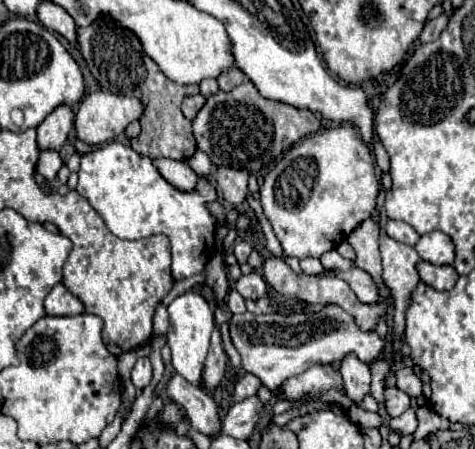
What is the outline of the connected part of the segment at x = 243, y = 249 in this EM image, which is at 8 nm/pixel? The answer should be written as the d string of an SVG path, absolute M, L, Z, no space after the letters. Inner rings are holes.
M239 241L239 243L235 245L235 249L233 249L233 253L235 253L235 257L237 257L237 263L245 263L245 261L249 259L251 251L253 251L251 243L247 243L247 241Z

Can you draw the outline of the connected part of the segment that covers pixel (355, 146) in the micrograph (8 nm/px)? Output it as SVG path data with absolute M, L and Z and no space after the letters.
M339 125L305 137L301 143L289 149L283 159L277 161L275 167L265 175L259 193L263 211L271 221L275 237L279 239L285 255L297 257L301 261L305 257L319 259L323 253L335 249L341 241L345 241L347 235L365 219L369 219L377 207L377 191L379 179L375 175L375 159L371 149L361 141L355 127Z

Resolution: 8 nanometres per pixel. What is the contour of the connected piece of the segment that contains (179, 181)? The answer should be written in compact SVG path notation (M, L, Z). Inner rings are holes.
M153 159L153 165L179 191L193 191L197 187L197 175L189 169L187 161L173 161L173 159Z

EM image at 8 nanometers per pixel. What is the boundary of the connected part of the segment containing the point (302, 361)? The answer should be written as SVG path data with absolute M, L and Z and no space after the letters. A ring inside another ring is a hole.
M325 305L317 311L311 311L309 315L305 313L295 313L295 315L253 315L253 313L243 313L243 315L233 315L231 317L231 339L237 351L241 353L243 359L243 369L249 373L257 373L261 377L263 385L271 391L281 387L281 383L293 375L299 375L307 371L313 365L335 365L341 363L349 353L353 353L359 361L363 363L373 363L379 359L385 351L385 341L377 335L377 331L361 331L357 327L355 319L343 311L339 305Z

